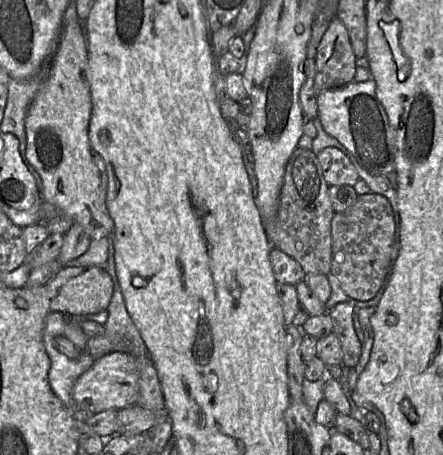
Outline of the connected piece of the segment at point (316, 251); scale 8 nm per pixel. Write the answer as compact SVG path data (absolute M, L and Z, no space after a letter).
M297 147L285 165L277 215L271 221L265 221L265 233L272 248L278 248L296 260L307 275L327 275L331 272L331 222L335 211L333 210L328 190L329 185L323 176L317 156L311 149Z

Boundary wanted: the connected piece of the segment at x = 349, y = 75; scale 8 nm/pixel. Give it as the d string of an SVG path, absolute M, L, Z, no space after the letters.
M338 17L333 18L317 48L314 81L317 95L353 82L356 59L345 25Z

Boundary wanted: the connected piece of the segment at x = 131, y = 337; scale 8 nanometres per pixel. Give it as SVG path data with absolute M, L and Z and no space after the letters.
M118 277L112 278L113 293L107 312L108 319L103 325L104 334L88 339L88 351L96 360L113 351L148 351L140 332L132 321L124 301Z

